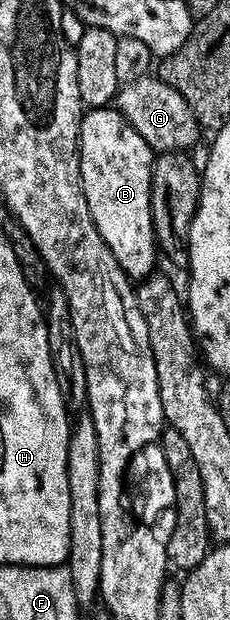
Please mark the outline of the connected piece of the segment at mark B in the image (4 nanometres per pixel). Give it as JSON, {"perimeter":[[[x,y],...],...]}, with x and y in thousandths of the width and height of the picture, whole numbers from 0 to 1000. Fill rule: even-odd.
{"perimeter":[[[400,174],[378,179],[348,192],[348,295],[365,305],[374,316],[374,329],[400,344],[409,361],[426,368],[426,374],[443,381],[443,387],[461,387],[461,394],[478,400],[478,406],[496,406],[496,419],[513,419],[513,426],[539,434],[539,440],[574,452],[622,452],[683,434],[678,410],[687,416],[687,392],[678,379],[661,371],[661,266],[670,263],[670,244],[643,235],[635,226],[587,211],[583,205],[561,200],[552,192],[504,174]]]}

